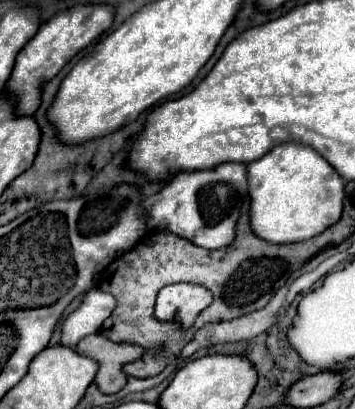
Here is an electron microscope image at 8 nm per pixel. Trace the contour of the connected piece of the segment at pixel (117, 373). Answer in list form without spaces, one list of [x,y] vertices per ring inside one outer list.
[[[87,335],[77,343],[75,351],[99,363],[95,383],[103,393],[117,393],[119,389],[123,389],[123,385],[127,383],[127,375],[121,371],[121,367],[127,361],[135,361],[143,357],[143,347],[127,345],[127,343],[117,345],[105,339],[103,335]]]

